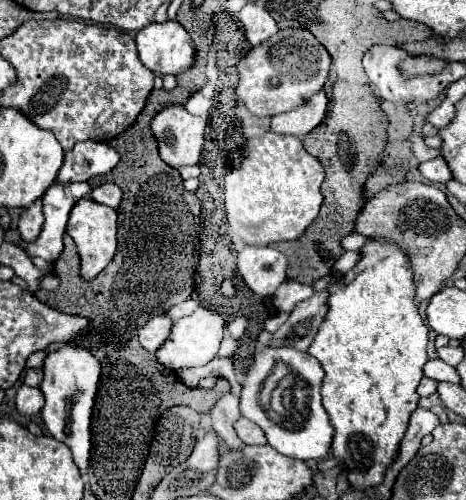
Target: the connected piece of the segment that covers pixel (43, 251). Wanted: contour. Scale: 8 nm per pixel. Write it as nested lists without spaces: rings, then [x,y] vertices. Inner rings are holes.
[[[88,182],[72,184],[52,184],[42,196],[44,202],[44,226],[36,240],[18,240],[18,246],[28,254],[28,258],[46,258],[56,262],[62,252],[62,234],[66,232],[66,222],[72,206],[84,198],[92,188]]]

